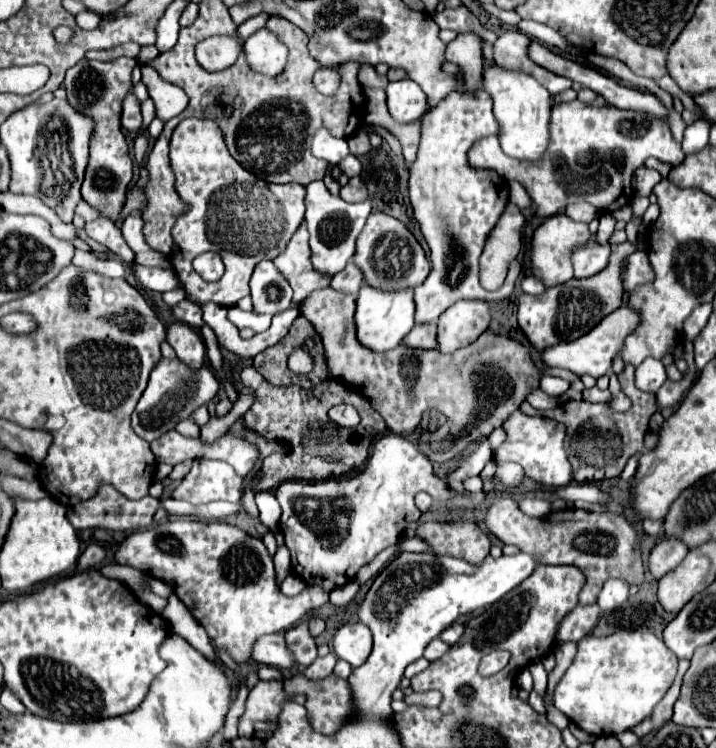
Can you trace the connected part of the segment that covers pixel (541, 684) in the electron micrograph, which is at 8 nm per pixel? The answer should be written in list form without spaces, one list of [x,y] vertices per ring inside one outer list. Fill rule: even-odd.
[[[532,661],[526,669],[534,677],[534,691],[538,691],[540,695],[544,695],[546,693],[546,685],[548,685],[548,673],[546,673],[544,665],[540,661]]]

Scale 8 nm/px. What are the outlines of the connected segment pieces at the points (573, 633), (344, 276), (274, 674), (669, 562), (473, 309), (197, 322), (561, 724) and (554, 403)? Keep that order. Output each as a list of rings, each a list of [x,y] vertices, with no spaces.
[[[578,605],[576,609],[570,611],[570,615],[566,615],[560,621],[556,629],[556,637],[558,637],[556,641],[580,641],[594,629],[594,623],[598,623],[598,617],[600,617],[598,605],[588,605],[588,607]]]
[[[350,261],[346,265],[344,271],[340,271],[338,275],[332,277],[332,283],[330,287],[336,289],[336,291],[342,291],[342,293],[350,293],[350,295],[358,295],[360,287],[362,287],[362,275],[358,271],[358,267],[354,267],[354,263]]]
[[[262,665],[260,669],[258,669],[258,677],[262,679],[262,681],[282,681],[282,671],[280,669],[276,669],[276,667],[270,667],[270,665]]]
[[[662,539],[662,543],[652,549],[650,557],[648,557],[648,571],[652,575],[652,579],[660,579],[666,573],[670,573],[672,569],[676,569],[682,559],[686,557],[688,547],[678,541],[678,539]]]
[[[458,301],[438,319],[438,351],[454,353],[474,343],[490,325],[490,309],[484,301]]]
[[[180,301],[176,307],[172,307],[174,311],[174,317],[178,321],[184,321],[196,329],[200,329],[204,325],[204,319],[200,317],[200,309],[194,305],[194,303],[188,303],[188,301]]]
[[[550,703],[550,705],[546,705],[546,717],[548,717],[548,721],[550,721],[550,723],[554,723],[558,729],[568,727],[568,717],[566,717],[562,711],[558,711],[552,703]]]
[[[541,389],[534,390],[526,399],[537,410],[548,410],[558,406],[558,399],[544,393]]]

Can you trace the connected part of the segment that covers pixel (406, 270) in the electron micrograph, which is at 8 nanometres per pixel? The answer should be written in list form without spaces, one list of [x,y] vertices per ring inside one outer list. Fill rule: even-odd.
[[[372,213],[362,229],[362,235],[356,243],[356,253],[352,261],[360,267],[366,285],[382,291],[398,291],[408,287],[418,287],[430,273],[430,263],[424,255],[424,249],[416,237],[394,217],[384,213]]]

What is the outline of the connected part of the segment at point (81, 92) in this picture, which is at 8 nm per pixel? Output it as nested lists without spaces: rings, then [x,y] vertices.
[[[118,57],[116,61],[110,63],[82,59],[66,71],[66,79],[64,79],[70,105],[78,111],[86,111],[86,115],[92,115],[96,119],[94,143],[90,147],[90,167],[82,183],[82,197],[92,207],[98,207],[98,211],[102,211],[102,217],[108,217],[112,221],[118,219],[126,203],[126,189],[132,181],[132,159],[128,155],[128,145],[122,133],[120,115],[122,115],[122,101],[126,93],[132,89],[134,65],[136,59],[128,59],[128,57]]]

